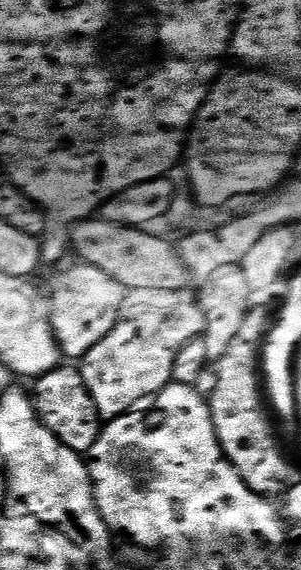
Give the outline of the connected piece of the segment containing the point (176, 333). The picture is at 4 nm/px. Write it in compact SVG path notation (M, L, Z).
M170 290L156 294L135 294L123 308L123 315L113 324L109 336L105 340L97 340L93 348L81 359L81 369L85 386L89 388L89 396L93 396L93 404L97 404L100 419L120 418L130 410L136 409L146 400L154 399L167 386L172 385L177 356L189 340L201 338L205 332L206 314L203 303L198 297L186 298L186 293Z

